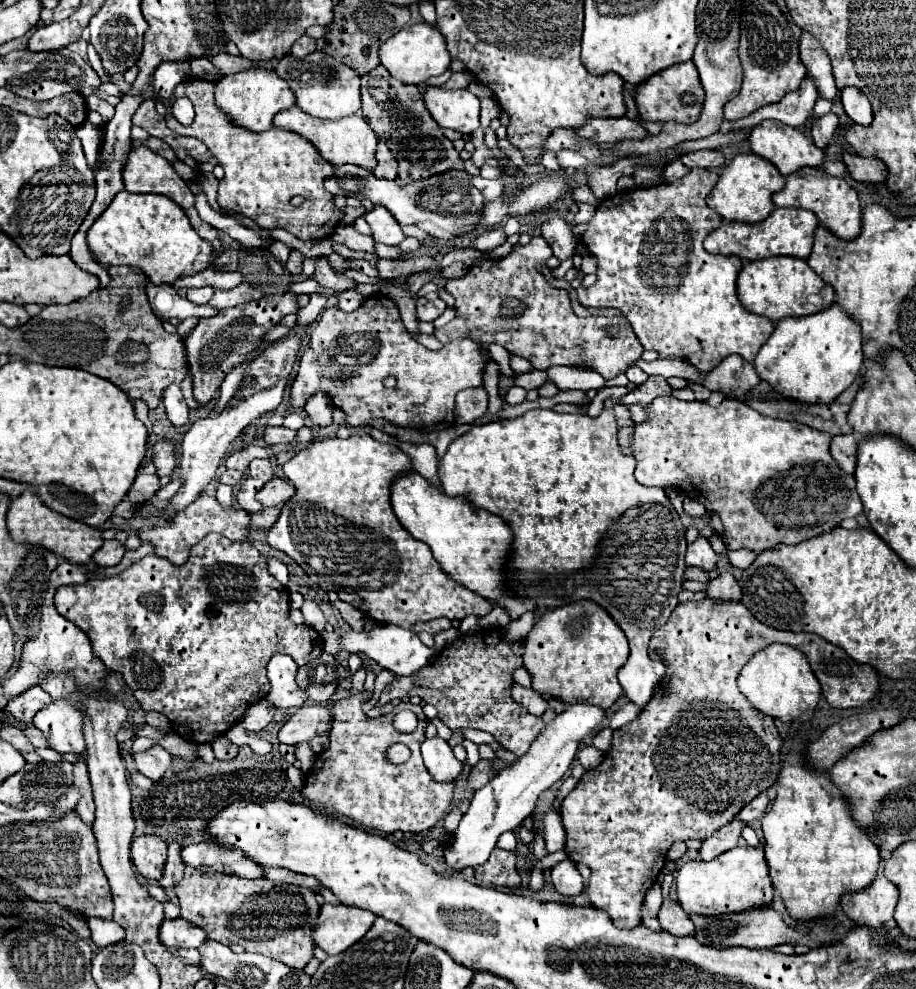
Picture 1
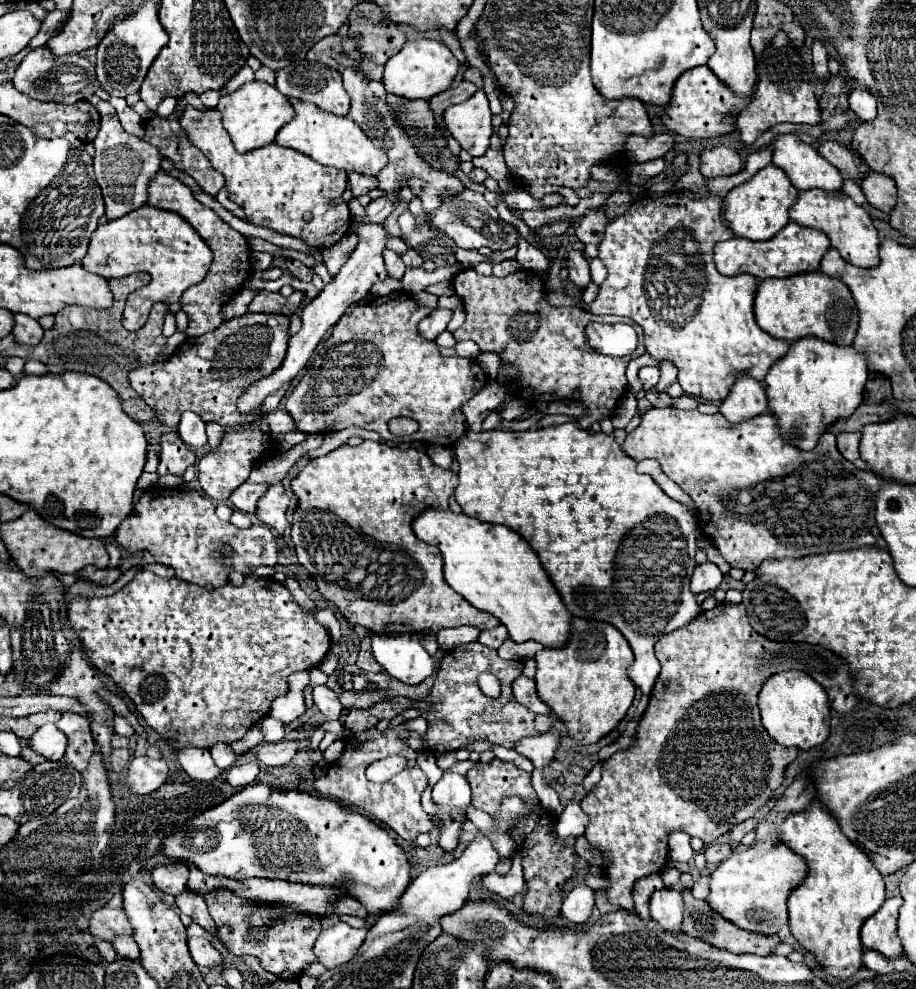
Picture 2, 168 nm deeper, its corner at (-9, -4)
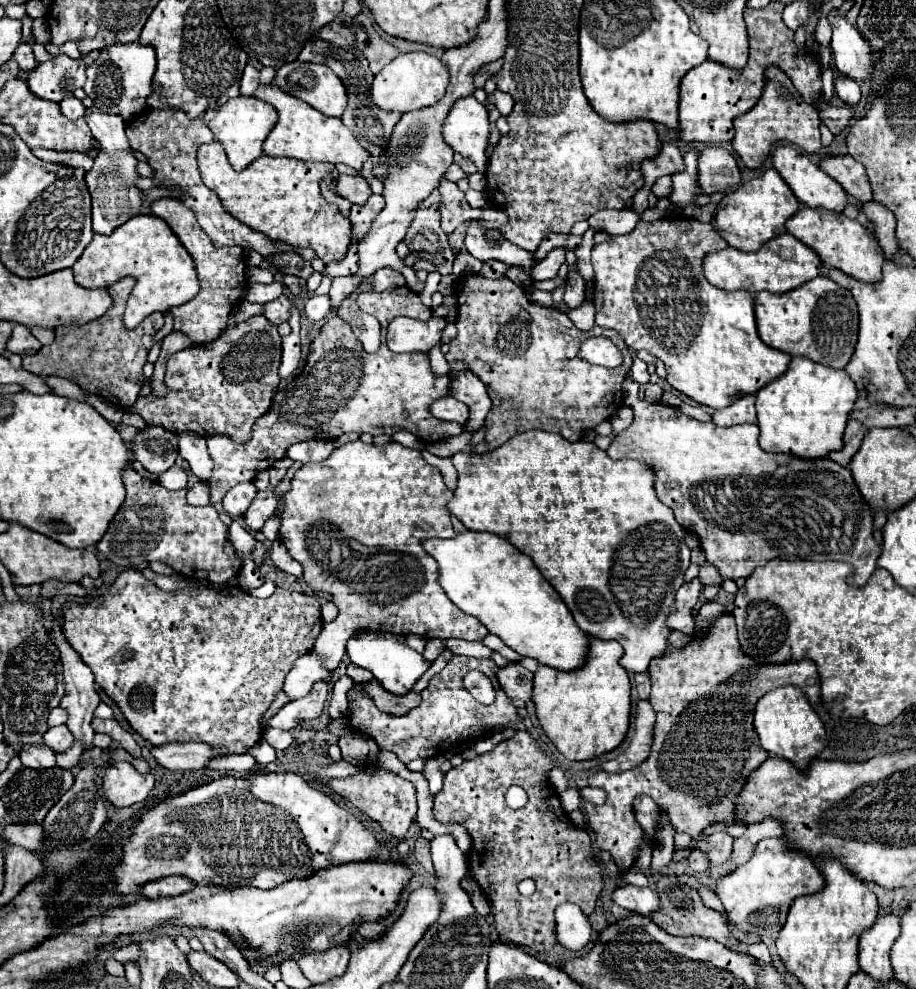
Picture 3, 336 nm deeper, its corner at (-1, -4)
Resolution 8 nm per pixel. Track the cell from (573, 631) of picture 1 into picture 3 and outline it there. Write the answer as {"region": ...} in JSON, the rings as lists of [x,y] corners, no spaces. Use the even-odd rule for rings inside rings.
{"region":[[[589,636],[587,658],[581,668],[563,672],[539,664],[533,678],[533,702],[543,732],[569,760],[589,760],[613,750],[625,738],[631,712],[629,676],[619,664],[623,648],[615,640]]]}

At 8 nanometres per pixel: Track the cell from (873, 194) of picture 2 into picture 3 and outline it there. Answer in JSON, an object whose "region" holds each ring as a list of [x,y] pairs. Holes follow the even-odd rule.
{"region":[[[875,200],[861,204],[861,210],[875,224],[875,236],[877,236],[879,246],[883,248],[885,256],[893,258],[893,254],[899,252],[899,246],[895,240],[895,216],[893,216],[893,212]]]}

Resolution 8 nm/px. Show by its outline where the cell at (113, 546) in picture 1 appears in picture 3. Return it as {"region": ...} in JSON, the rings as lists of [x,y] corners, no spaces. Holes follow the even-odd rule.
{"region":[[[49,580],[41,586],[41,598],[53,598],[59,594],[73,594],[73,596],[87,596],[87,590],[79,582],[59,582]]]}

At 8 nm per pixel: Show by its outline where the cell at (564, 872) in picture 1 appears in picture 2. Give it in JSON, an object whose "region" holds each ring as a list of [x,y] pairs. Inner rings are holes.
{"region":[[[577,884],[563,900],[561,914],[573,924],[587,924],[595,904],[595,892],[589,886]]]}

